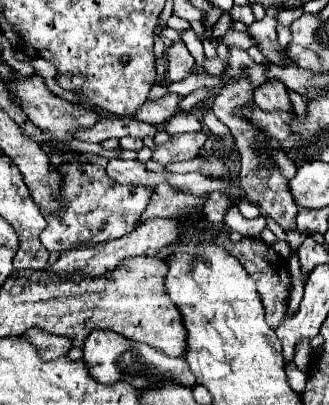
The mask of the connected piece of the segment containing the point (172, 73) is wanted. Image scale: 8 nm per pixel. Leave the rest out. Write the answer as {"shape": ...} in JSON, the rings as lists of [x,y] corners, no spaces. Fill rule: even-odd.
{"shape":[[[177,40],[167,48],[167,76],[171,82],[179,82],[179,80],[187,78],[193,64],[195,64],[195,60],[189,54],[183,40]]]}

